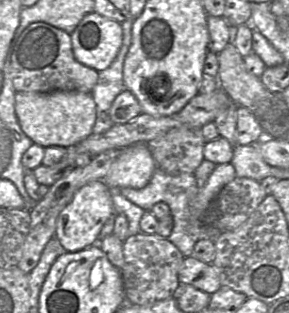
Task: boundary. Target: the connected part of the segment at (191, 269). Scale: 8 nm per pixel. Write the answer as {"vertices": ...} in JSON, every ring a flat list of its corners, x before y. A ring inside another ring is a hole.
{"vertices":[[192,255,184,258,178,279,180,283,190,284,208,294,222,287,217,269,211,263,202,262]]}

